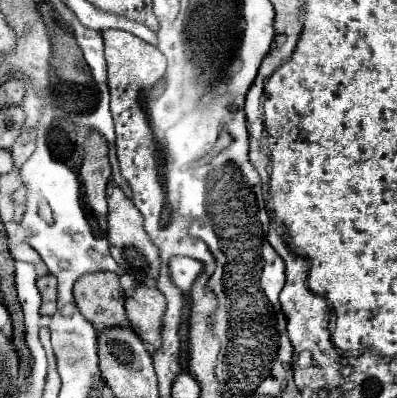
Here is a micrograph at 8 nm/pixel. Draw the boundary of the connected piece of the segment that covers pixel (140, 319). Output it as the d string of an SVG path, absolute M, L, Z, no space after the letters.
M136 286L130 296L126 296L126 314L132 322L132 330L150 346L150 350L160 348L160 326L166 308L164 296L150 286Z

